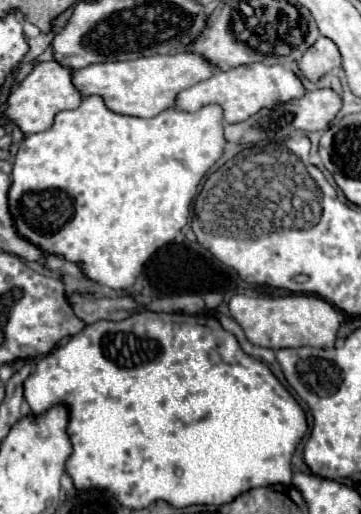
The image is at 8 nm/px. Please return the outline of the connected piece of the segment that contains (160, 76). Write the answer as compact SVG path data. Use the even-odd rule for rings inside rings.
M187 50L175 56L149 56L139 60L127 60L127 62L107 62L107 64L91 64L87 68L75 70L71 74L71 82L79 90L81 96L101 96L107 108L117 114L125 116L139 116L139 118L153 118L159 112L173 106L175 96L201 82L211 78L215 68L201 58L199 54Z

